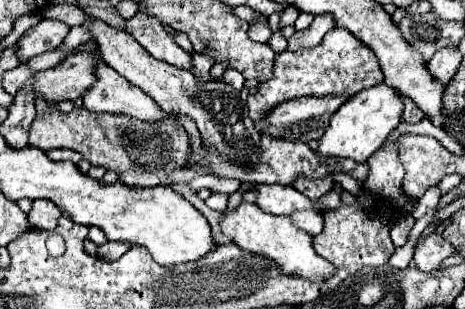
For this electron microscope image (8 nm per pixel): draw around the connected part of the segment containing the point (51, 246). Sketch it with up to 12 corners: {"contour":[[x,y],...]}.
{"contour":[[57,233],[47,239],[47,249],[53,257],[65,251],[65,243]]}

